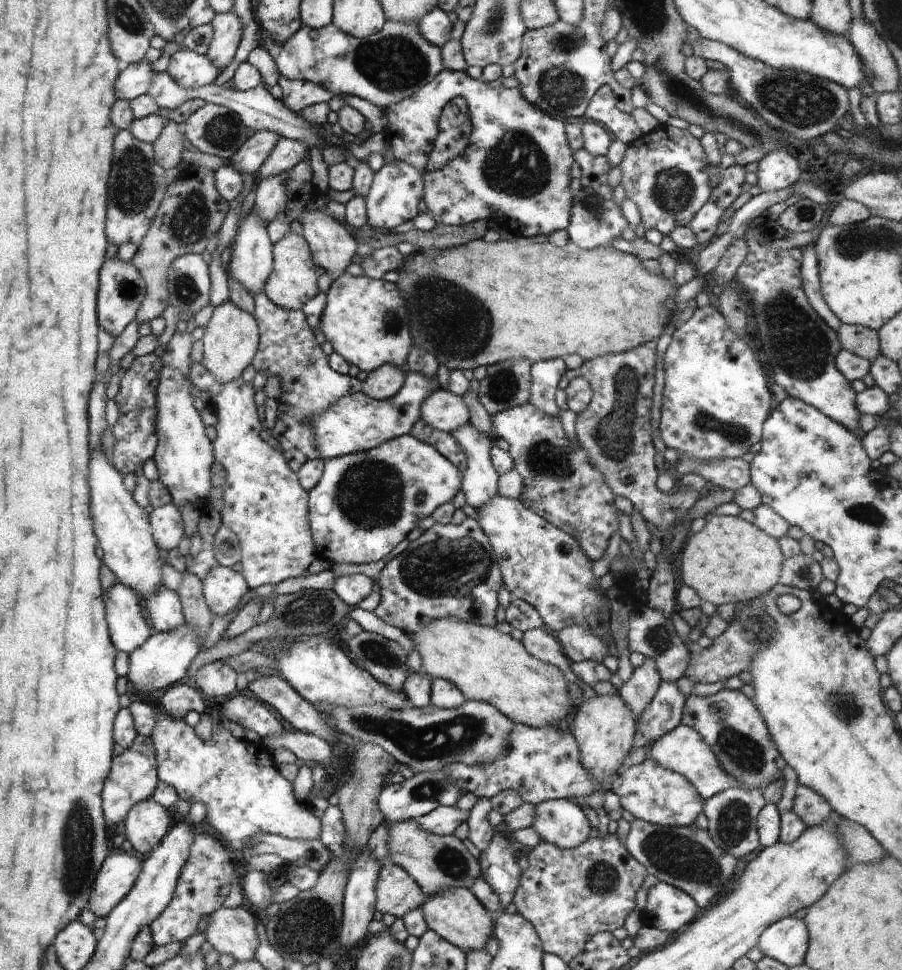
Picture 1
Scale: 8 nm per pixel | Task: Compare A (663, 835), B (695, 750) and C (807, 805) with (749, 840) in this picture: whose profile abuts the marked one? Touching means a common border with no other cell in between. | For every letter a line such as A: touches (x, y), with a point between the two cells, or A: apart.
A: touches (719, 846)
B: touches (721, 791)
C: apart

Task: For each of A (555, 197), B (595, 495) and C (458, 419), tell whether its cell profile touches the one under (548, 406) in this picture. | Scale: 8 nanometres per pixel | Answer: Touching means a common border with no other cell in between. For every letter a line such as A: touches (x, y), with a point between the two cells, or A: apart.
A: apart
B: touches (542, 410)
C: apart

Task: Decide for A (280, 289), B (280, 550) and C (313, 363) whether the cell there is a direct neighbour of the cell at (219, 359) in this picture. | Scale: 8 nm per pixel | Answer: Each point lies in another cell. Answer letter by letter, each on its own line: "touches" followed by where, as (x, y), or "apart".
A: apart
B: touches (214, 375)
C: touches (258, 338)

